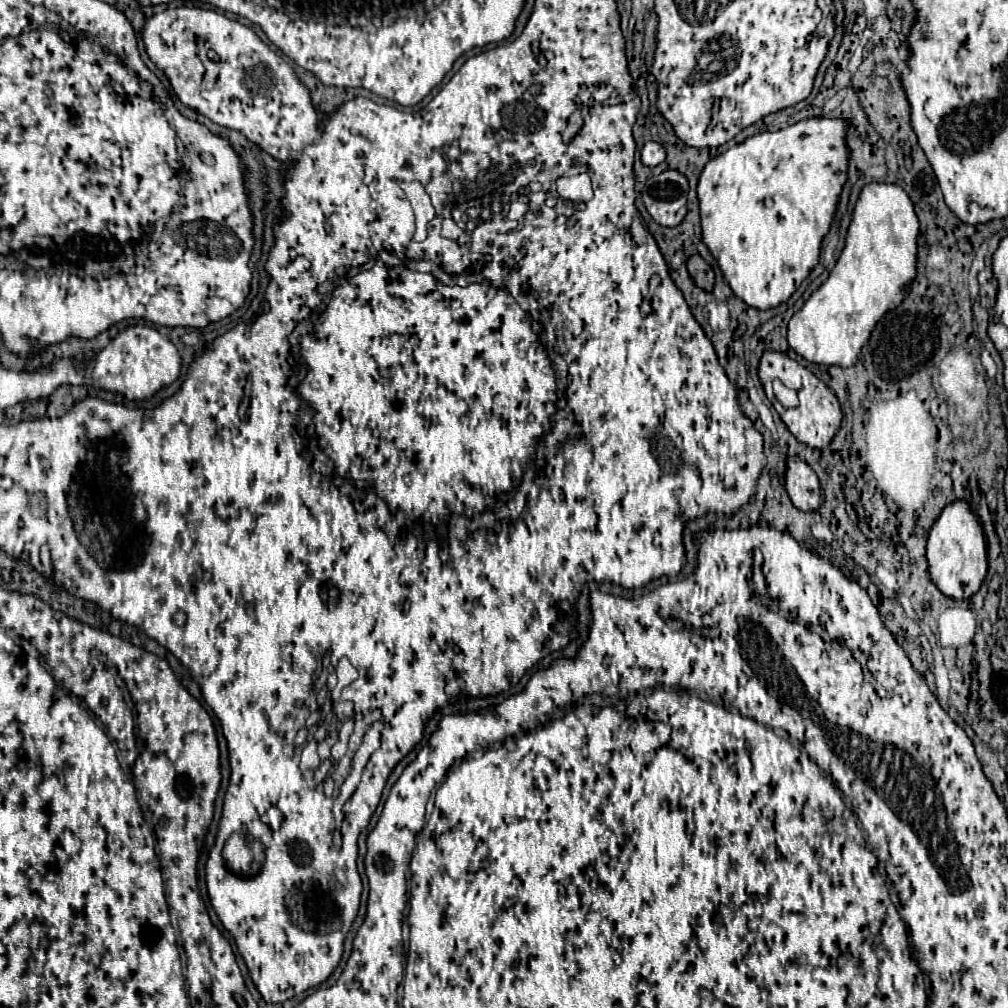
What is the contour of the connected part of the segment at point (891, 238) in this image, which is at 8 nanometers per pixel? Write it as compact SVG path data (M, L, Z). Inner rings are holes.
M869 183L863 187L861 197L855 205L853 219L847 231L847 241L841 257L829 279L807 299L807 303L791 317L787 341L803 359L819 365L855 365L861 347L869 341L869 335L877 321L891 309L899 307L909 293L911 281L917 275L917 237L919 219L915 215L913 203L899 185Z

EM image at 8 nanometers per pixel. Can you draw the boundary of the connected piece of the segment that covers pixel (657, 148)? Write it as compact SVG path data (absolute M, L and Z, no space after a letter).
M647 141L645 147L641 149L641 161L647 167L655 167L655 165L665 161L665 149L659 143L655 143L655 141Z

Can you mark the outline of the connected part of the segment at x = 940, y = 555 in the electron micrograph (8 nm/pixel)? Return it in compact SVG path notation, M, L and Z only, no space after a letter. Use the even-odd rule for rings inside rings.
M959 499L949 503L935 525L931 527L927 539L927 561L929 575L943 595L953 599L969 599L979 591L987 575L987 541L979 517L971 511L969 503Z

